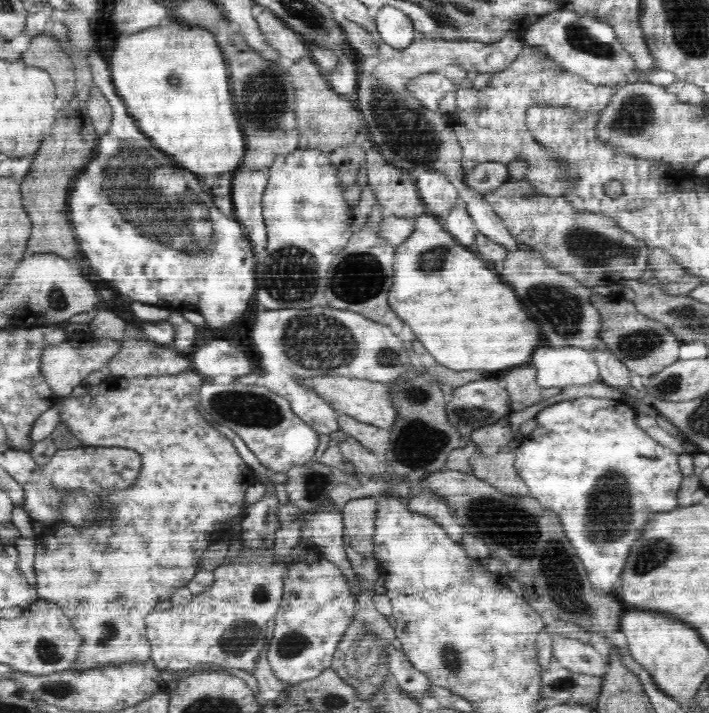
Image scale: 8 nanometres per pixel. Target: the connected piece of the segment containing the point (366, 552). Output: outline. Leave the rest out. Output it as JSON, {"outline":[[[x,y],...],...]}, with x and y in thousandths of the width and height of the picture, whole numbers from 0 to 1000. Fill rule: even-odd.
{"outline":[[[522,697],[495,700],[484,710],[484,742],[502,774],[516,783],[526,780],[529,748],[529,701]]]}

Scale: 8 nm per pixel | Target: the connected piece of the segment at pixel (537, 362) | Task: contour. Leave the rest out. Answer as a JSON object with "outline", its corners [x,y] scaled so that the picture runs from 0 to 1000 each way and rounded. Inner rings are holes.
{"outline":[[[812,485],[764,488],[750,508],[759,519],[757,536],[767,544],[822,541],[848,534],[835,492]]]}

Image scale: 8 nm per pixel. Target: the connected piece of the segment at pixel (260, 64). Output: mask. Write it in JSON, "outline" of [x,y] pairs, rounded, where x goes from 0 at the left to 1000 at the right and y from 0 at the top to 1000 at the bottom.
{"outline":[[[339,73],[322,81],[324,112],[336,149],[336,163],[341,165],[341,182],[348,194],[344,230],[354,240],[370,240],[379,245],[379,236],[392,217],[415,212],[422,201],[419,165],[415,154],[419,132],[408,100],[389,93],[386,87],[370,84],[364,73]]]}

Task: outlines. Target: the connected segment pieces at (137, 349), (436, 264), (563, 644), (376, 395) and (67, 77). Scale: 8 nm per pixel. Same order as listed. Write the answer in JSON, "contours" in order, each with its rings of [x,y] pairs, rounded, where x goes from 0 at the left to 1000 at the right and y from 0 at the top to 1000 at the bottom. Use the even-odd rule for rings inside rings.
{"contours":[[[[178,460],[181,468],[169,495],[154,506],[157,526],[164,529],[192,530],[228,526],[251,526],[271,516],[268,502],[254,499],[237,485],[223,485],[220,480],[206,477],[197,460]]],[[[602,299],[584,304],[584,325],[560,346],[556,365],[556,398],[547,412],[550,431],[567,443],[575,457],[581,457],[581,466],[606,491],[606,496],[636,519],[708,519],[733,513],[748,508],[753,491],[764,482],[762,460],[745,443],[728,410],[717,398],[705,396],[697,376],[691,376],[680,362],[649,345],[643,334],[629,324],[622,306]]],[[[784,891],[780,895],[779,912],[780,926],[786,928],[786,934],[810,944],[849,950],[859,940],[856,923],[838,914],[838,907],[832,902]]],[[[447,529],[426,534],[427,543],[443,548],[449,555],[460,558],[474,578],[494,582],[508,592],[544,602],[549,606],[560,592],[561,575],[556,569],[554,555],[547,551],[542,537],[489,529]]],[[[71,48],[44,53],[39,69],[30,81],[37,81],[37,90],[59,94],[71,102],[82,129],[93,129],[90,140],[99,140],[104,135],[104,88],[89,67],[85,58],[79,58]],[[99,121],[99,123],[90,123]]]]}

